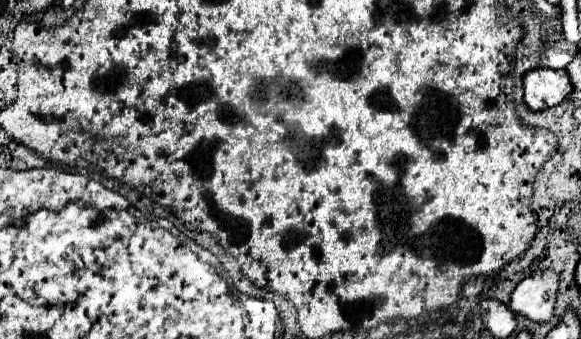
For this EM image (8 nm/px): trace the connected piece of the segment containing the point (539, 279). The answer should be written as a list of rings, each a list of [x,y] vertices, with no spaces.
[[[548,268],[536,270],[514,288],[508,306],[534,322],[548,322],[552,318],[558,282],[560,278],[556,272],[550,272]]]

